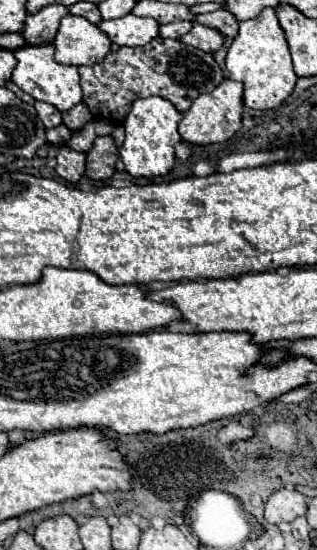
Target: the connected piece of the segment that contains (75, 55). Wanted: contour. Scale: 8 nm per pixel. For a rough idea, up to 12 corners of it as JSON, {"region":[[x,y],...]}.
{"region":[[64,16],[54,60],[92,66],[110,38],[80,16]]}

